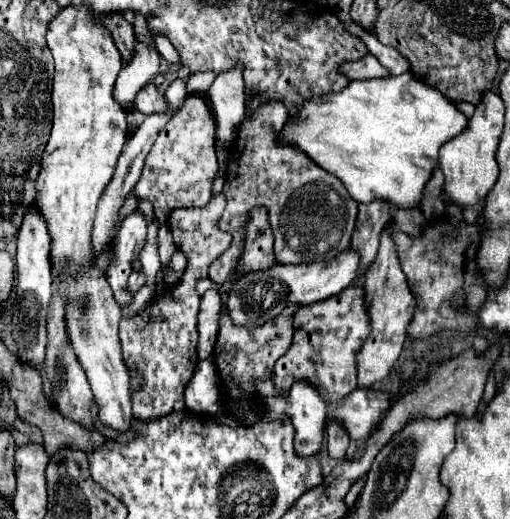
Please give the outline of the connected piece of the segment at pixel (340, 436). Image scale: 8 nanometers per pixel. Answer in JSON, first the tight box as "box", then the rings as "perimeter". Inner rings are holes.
{"box":[327,420,349,458],"perimeter":[[[339,420],[327,422],[327,448],[331,458],[343,458],[349,446],[349,434]]]}

